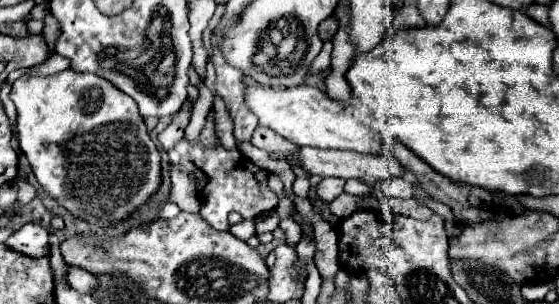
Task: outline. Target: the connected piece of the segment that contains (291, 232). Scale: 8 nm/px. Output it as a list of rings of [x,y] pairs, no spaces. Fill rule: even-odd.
[[[285,219],[285,221],[281,221],[279,227],[285,231],[285,243],[287,243],[287,245],[295,247],[295,245],[301,241],[301,225],[295,223],[293,219]]]

